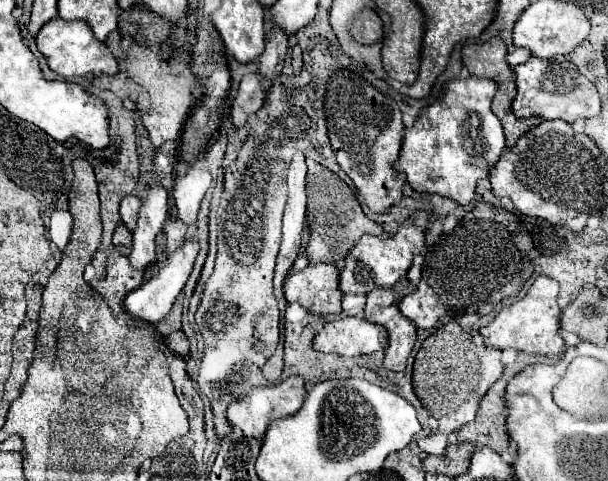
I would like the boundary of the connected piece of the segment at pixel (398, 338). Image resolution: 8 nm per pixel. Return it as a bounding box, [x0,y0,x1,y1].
[364,281,416,371]

